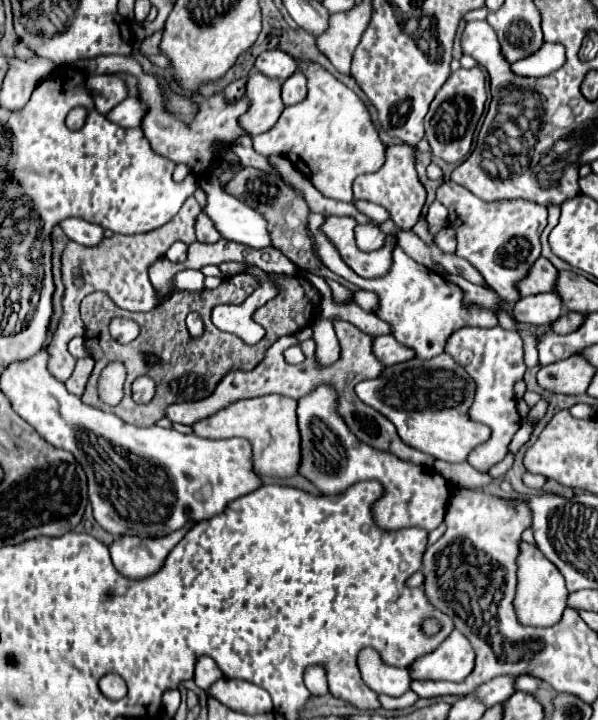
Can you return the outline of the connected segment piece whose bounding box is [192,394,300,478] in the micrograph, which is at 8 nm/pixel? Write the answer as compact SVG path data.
M278 394L238 400L220 412L198 420L192 430L200 438L246 438L252 446L252 468L258 476L288 478L296 474L300 462L300 434L296 424L296 400Z

